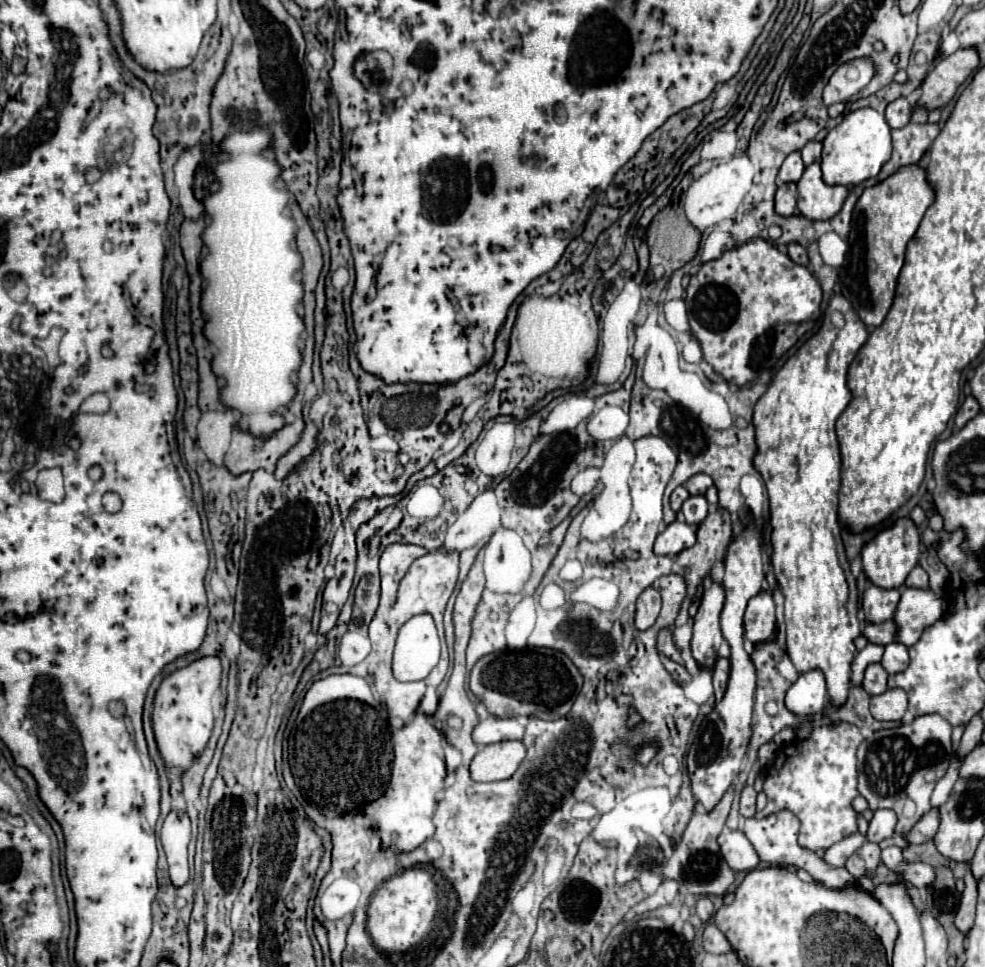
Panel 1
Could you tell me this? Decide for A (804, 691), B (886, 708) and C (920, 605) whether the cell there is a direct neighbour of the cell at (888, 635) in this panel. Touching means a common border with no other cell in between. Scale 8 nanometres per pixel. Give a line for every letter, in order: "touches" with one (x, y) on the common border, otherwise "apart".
A: apart
B: apart
C: touches (897, 627)

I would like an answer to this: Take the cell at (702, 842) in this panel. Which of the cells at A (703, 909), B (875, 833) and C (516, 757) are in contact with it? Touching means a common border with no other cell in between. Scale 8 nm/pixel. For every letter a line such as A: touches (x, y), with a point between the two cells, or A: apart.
A: touches (704, 895)
B: apart
C: apart

